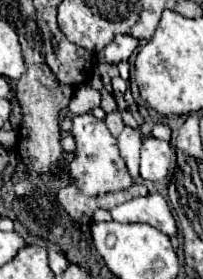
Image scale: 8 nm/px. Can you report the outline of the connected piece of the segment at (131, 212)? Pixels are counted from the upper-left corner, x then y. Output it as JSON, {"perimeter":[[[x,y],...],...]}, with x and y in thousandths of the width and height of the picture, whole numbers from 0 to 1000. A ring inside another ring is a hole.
{"perimeter":[[[788,692],[640,713],[631,728],[562,742],[542,763],[581,799],[729,799],[828,849],[877,842],[847,756]]]}

